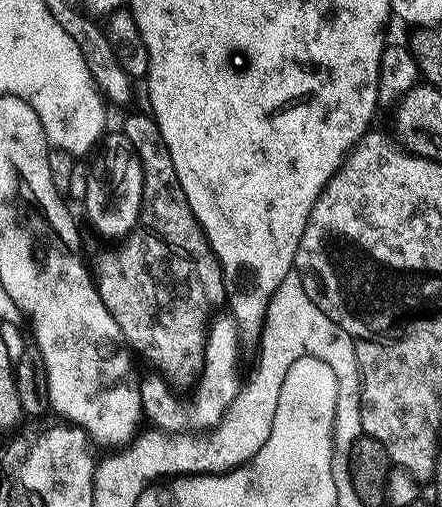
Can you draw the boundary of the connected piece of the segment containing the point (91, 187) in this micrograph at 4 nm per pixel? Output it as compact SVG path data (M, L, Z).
M121 131L106 132L96 153L97 158L88 162L87 195L83 202L85 217L99 236L124 239L136 227L141 214L141 196L145 178L141 170L141 160L138 159L133 144Z

